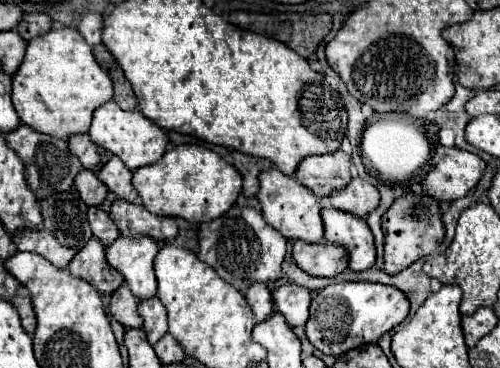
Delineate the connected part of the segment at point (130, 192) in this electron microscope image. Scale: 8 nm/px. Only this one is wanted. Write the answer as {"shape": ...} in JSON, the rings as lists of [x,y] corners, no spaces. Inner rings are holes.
{"shape":[[[112,156],[104,166],[102,170],[98,172],[98,178],[122,200],[128,200],[128,202],[134,202],[138,198],[138,190],[132,186],[132,170],[126,168],[126,164]]]}

